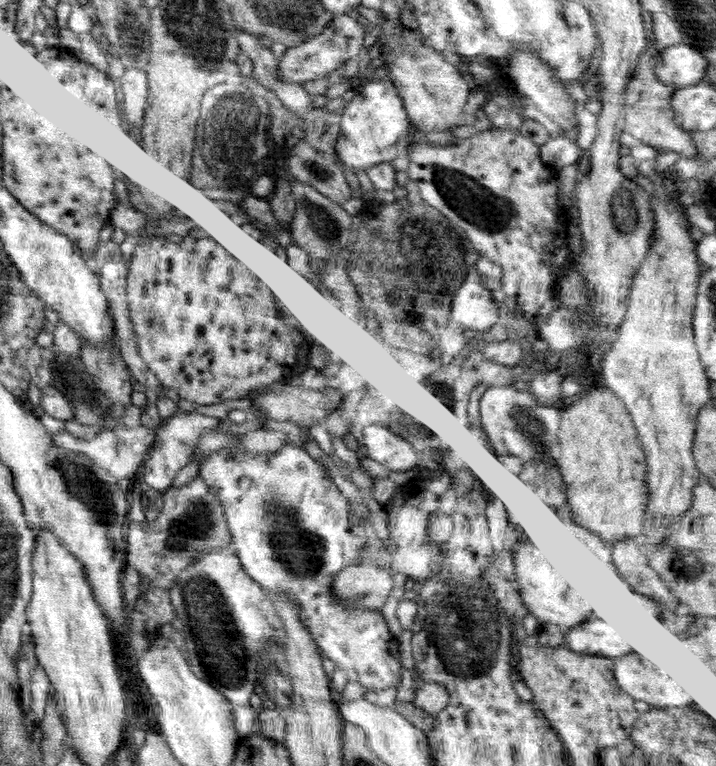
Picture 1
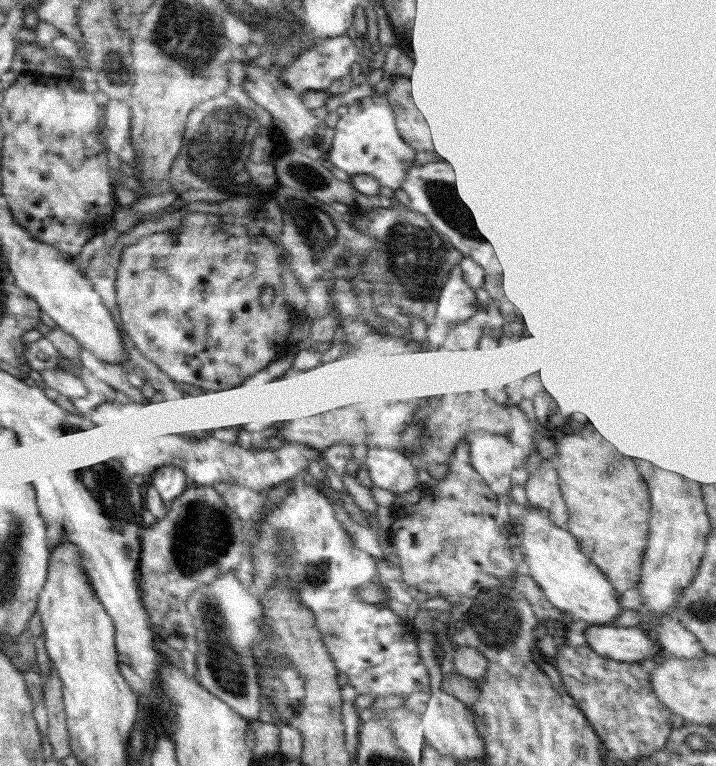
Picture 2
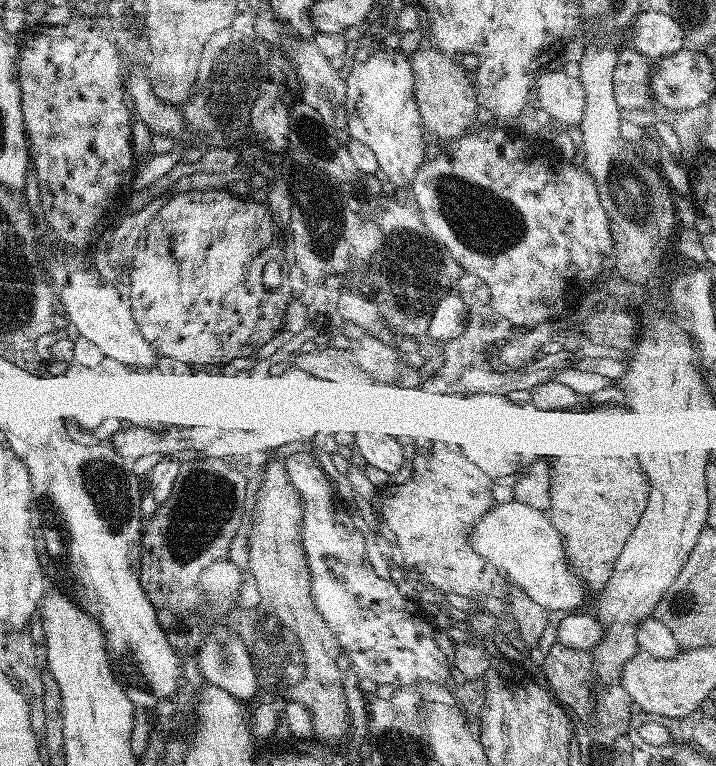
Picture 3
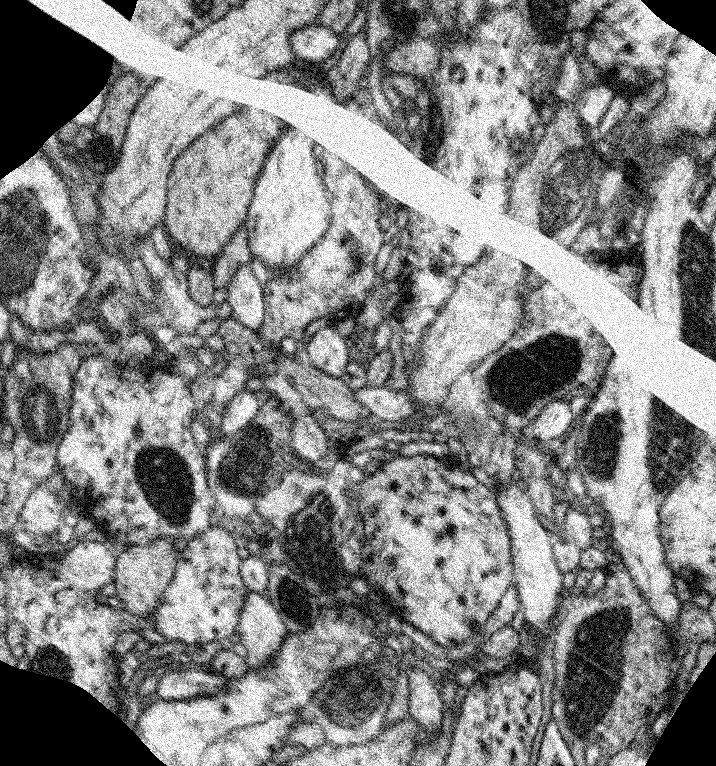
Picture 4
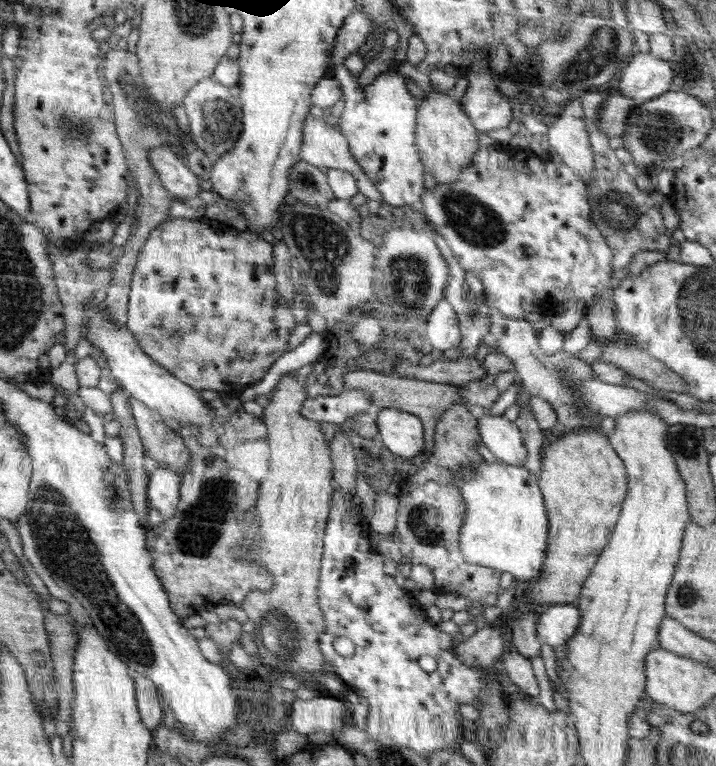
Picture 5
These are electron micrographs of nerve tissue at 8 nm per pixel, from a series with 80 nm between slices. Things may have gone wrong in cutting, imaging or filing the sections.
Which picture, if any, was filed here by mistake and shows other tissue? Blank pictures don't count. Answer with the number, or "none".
none

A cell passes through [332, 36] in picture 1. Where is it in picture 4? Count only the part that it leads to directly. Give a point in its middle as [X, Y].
[178, 683]

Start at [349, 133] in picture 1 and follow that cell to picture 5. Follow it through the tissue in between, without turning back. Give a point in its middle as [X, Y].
[380, 126]

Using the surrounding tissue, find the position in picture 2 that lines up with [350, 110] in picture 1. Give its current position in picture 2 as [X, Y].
[341, 125]

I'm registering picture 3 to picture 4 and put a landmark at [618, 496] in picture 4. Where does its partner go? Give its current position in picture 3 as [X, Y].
[74, 460]

